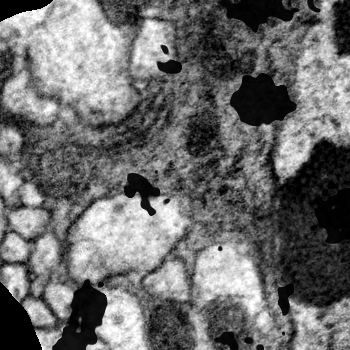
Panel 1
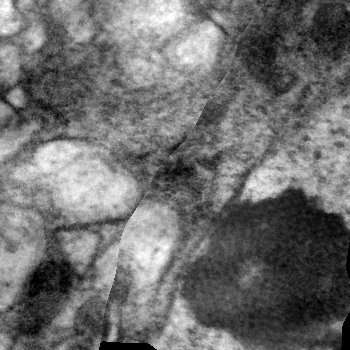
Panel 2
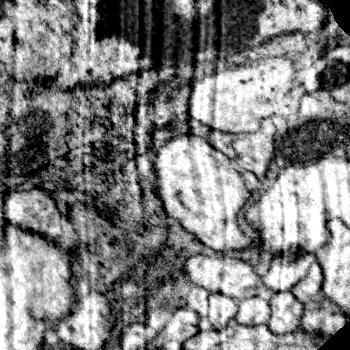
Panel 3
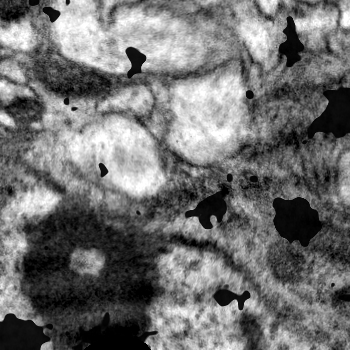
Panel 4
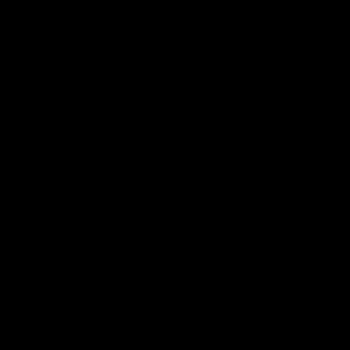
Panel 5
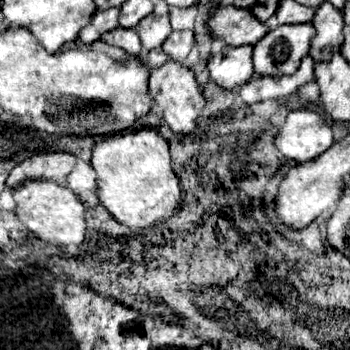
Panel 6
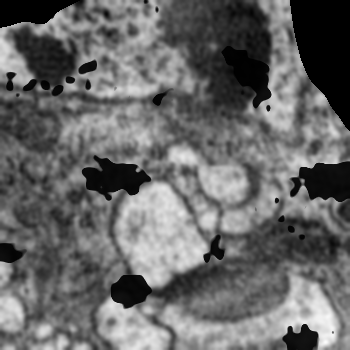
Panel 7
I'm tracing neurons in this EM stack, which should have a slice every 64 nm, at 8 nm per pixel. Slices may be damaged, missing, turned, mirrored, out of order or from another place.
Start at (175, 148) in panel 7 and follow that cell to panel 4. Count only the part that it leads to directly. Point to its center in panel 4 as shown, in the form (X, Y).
(119, 145)

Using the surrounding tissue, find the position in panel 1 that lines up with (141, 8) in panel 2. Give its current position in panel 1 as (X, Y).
(79, 50)

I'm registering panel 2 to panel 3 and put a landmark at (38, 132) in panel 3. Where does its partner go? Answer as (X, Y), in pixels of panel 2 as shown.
(271, 76)

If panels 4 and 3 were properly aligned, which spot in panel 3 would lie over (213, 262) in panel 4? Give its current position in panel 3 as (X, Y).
(96, 76)

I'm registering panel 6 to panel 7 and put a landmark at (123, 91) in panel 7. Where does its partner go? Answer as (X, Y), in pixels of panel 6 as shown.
(113, 314)

